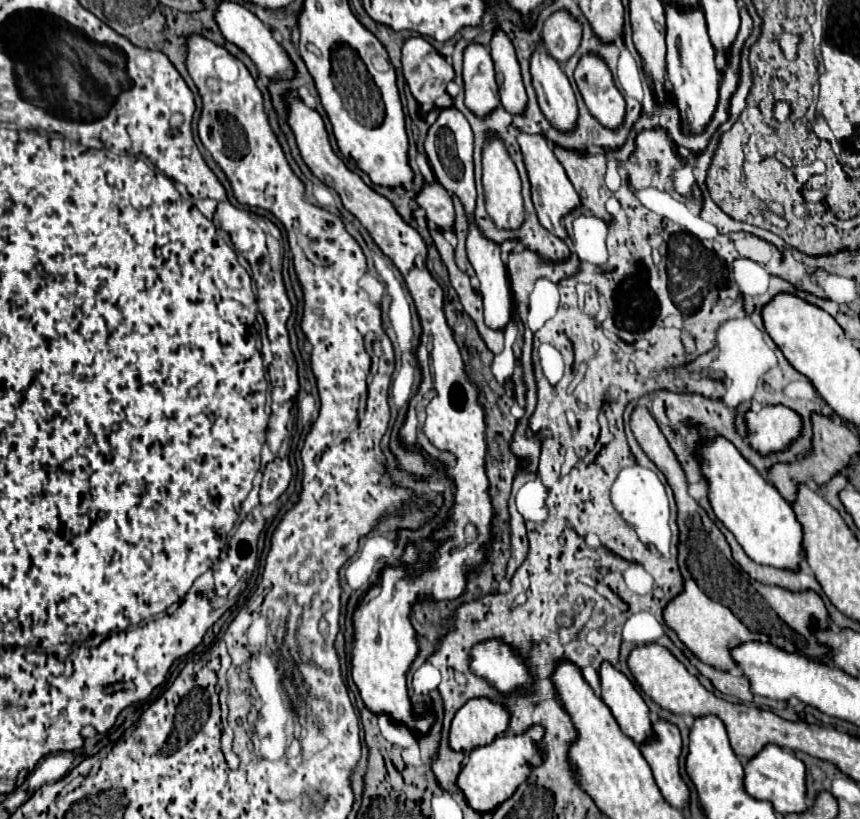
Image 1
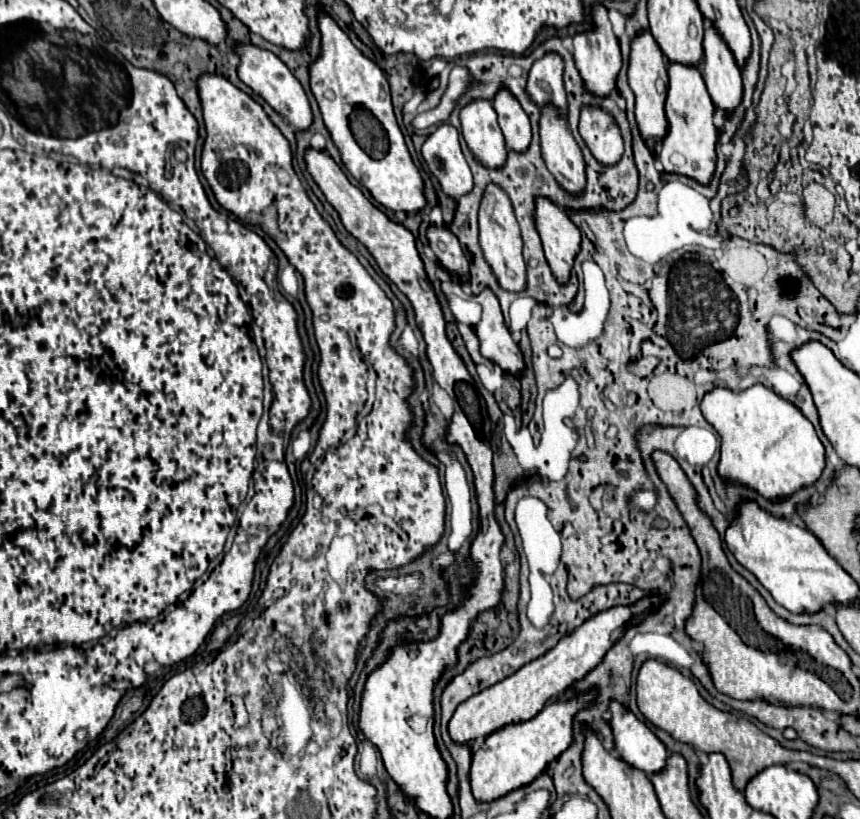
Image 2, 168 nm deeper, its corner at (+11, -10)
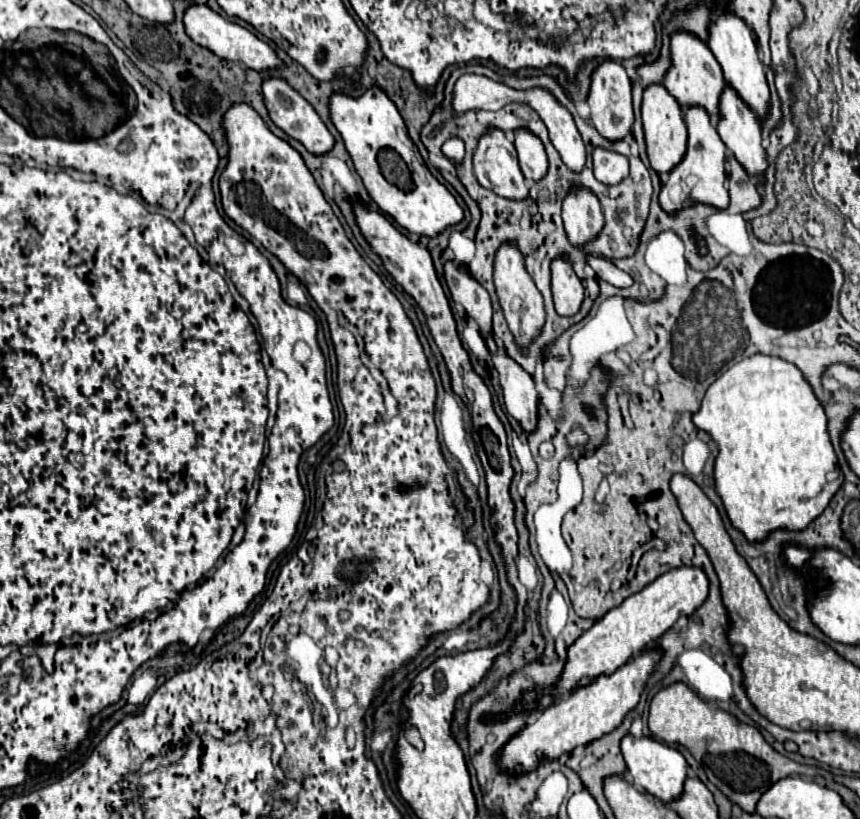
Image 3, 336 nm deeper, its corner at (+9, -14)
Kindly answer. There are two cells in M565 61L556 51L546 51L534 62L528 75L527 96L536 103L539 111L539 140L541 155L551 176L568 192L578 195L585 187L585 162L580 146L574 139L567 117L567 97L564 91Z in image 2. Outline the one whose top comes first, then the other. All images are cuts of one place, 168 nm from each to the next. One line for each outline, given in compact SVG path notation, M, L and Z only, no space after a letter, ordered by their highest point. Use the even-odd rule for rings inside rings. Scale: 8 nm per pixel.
M546 51L534 62L528 75L527 96L537 107L550 102L558 106L563 115L567 115L567 97L564 91L565 61L556 51Z
M550 102L538 108L539 111L539 140L541 155L551 176L556 178L560 186L568 192L578 195L585 187L585 162L580 146L574 139L572 130L569 127L567 115L563 115L558 106Z

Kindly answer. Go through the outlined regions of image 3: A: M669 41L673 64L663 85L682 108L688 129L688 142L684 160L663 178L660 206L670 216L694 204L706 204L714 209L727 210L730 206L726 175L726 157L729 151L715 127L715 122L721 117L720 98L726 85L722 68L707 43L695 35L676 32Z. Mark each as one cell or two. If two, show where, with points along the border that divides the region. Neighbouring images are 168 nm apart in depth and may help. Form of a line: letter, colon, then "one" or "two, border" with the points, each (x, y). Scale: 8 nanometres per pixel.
A: two, border (682, 110), (688, 107), (701, 107), (714, 122)

